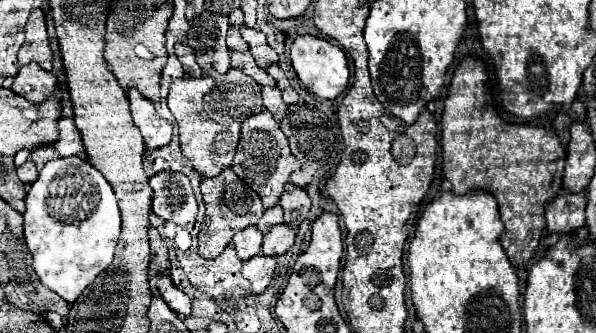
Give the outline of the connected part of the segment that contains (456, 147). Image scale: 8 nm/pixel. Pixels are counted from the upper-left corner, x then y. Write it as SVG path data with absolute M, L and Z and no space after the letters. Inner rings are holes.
M480 58L460 60L448 86L442 114L442 170L456 194L474 188L488 190L498 200L504 232L500 244L514 266L528 262L546 228L544 204L562 188L566 150L552 128L504 122L488 102L486 64Z

